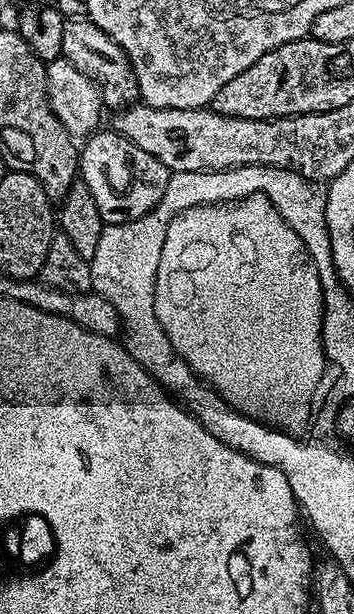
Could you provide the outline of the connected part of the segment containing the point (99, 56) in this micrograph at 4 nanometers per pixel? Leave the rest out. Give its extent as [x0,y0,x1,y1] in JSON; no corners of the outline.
[62,19,138,110]

